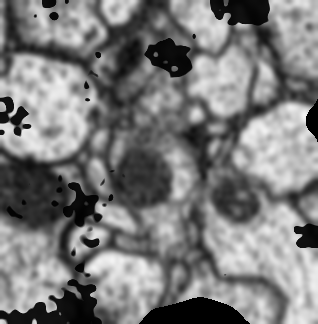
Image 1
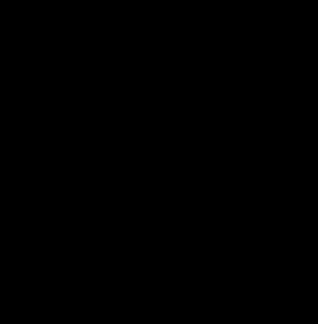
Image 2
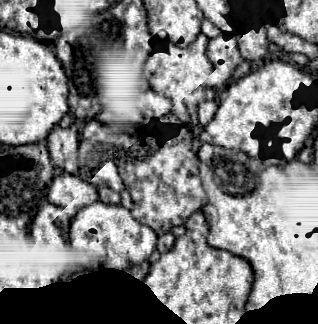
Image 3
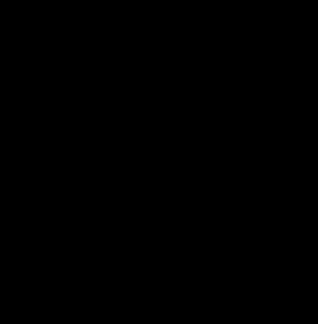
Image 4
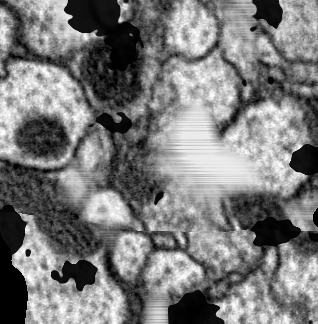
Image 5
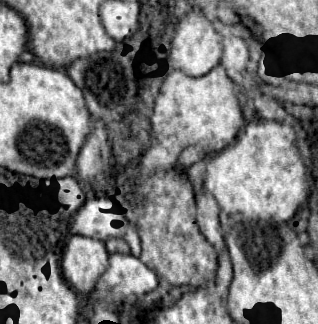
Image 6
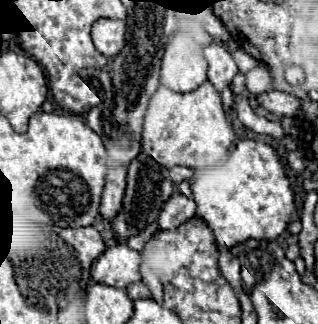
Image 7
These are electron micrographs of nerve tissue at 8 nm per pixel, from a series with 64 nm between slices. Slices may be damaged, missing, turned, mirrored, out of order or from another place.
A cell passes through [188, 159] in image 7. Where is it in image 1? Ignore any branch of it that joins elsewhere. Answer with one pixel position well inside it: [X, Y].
[224, 82]

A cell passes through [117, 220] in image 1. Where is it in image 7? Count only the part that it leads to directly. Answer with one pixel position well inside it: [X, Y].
[119, 266]

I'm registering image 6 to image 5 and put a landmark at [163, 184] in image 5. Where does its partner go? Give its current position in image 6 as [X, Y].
[160, 198]

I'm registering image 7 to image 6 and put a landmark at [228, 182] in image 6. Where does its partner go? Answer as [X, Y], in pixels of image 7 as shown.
[219, 196]

